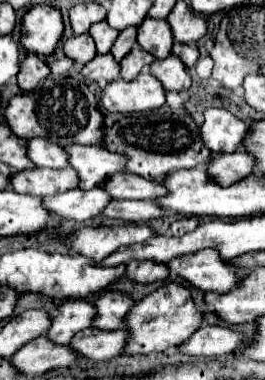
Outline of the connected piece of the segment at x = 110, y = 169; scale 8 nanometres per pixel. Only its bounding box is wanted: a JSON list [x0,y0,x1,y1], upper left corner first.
[66,146,126,190]

